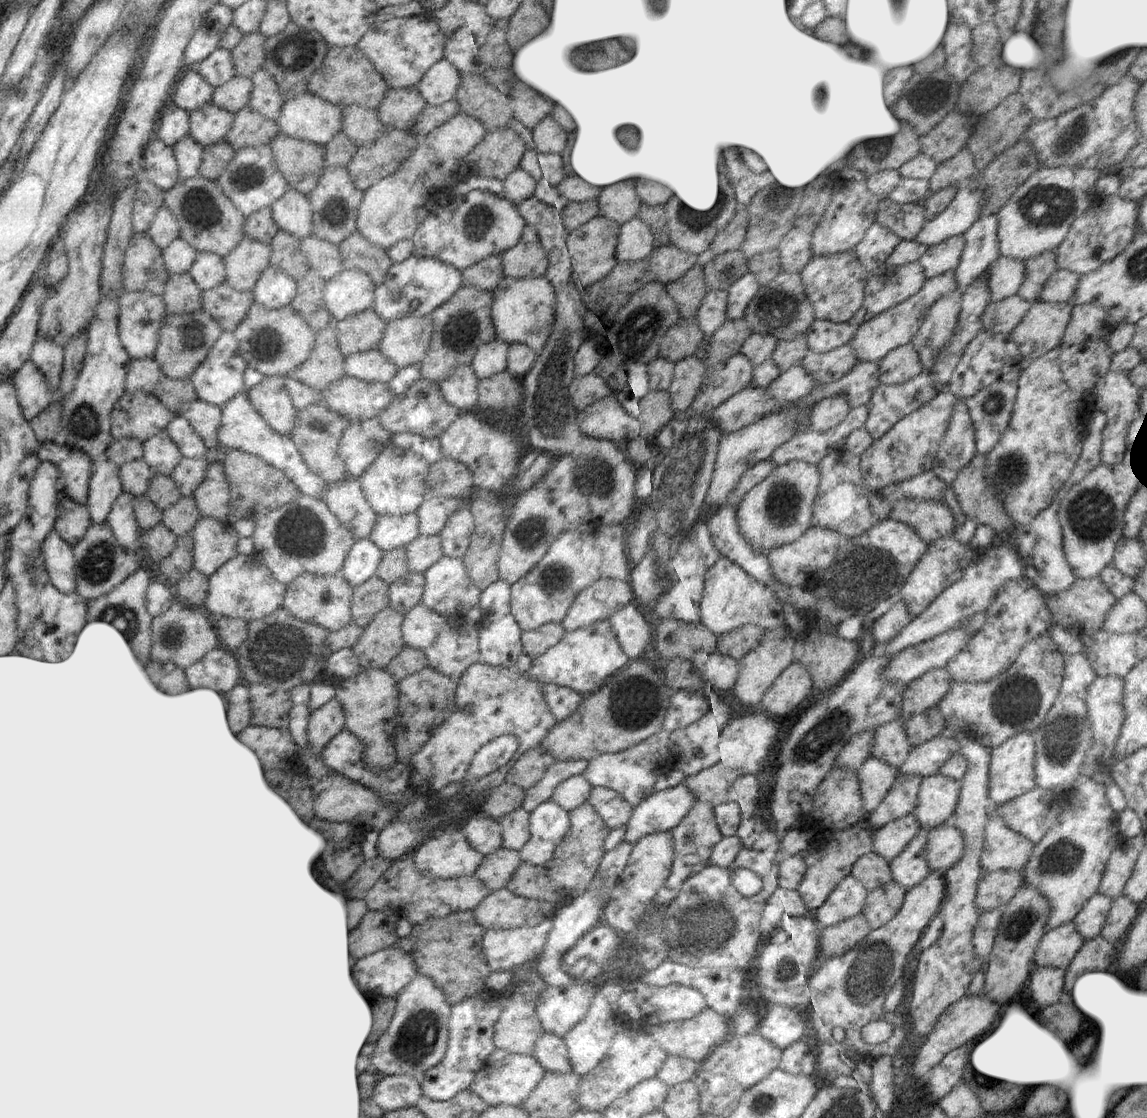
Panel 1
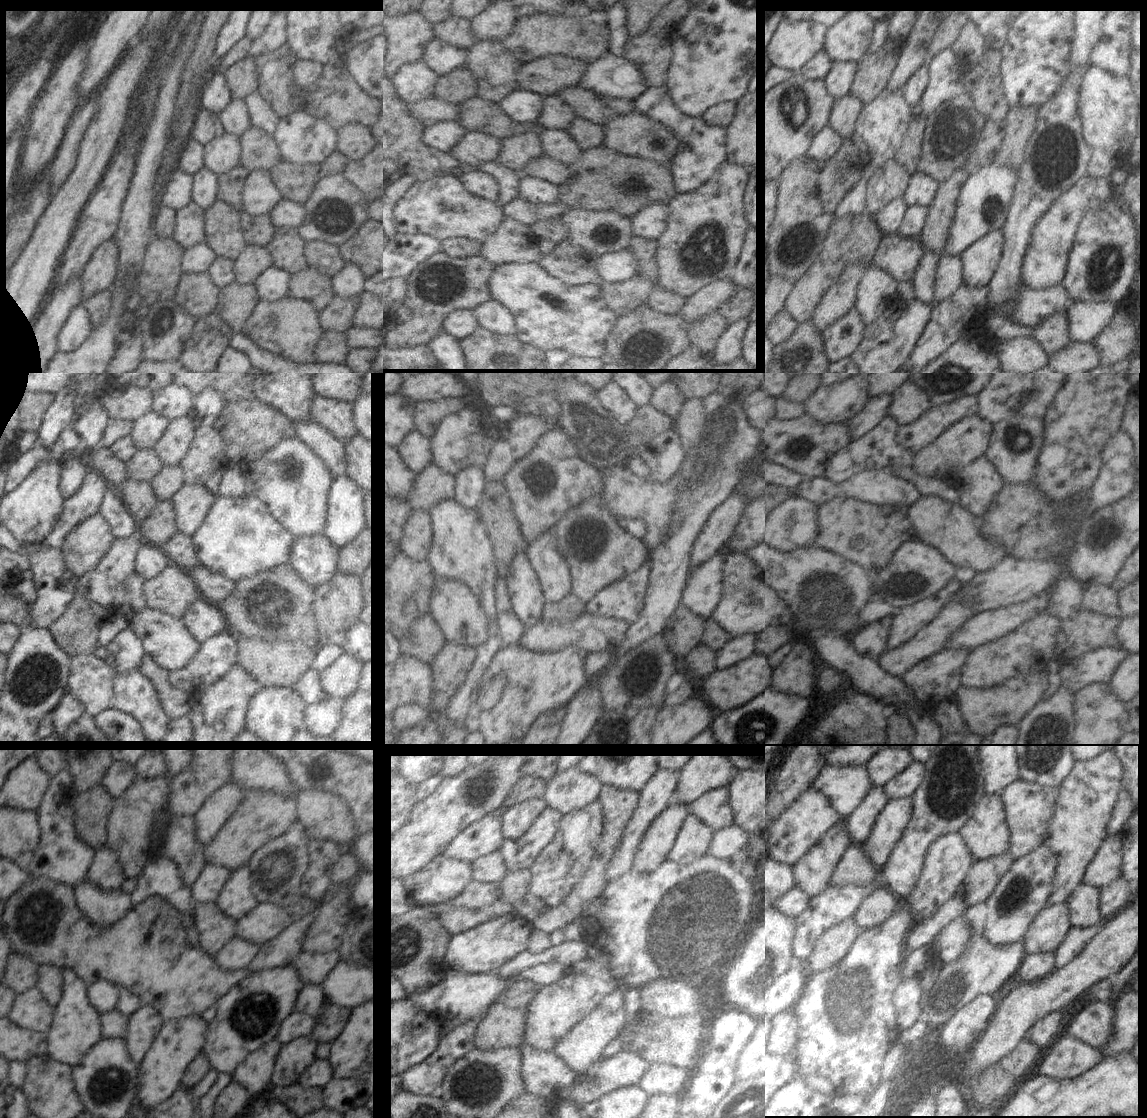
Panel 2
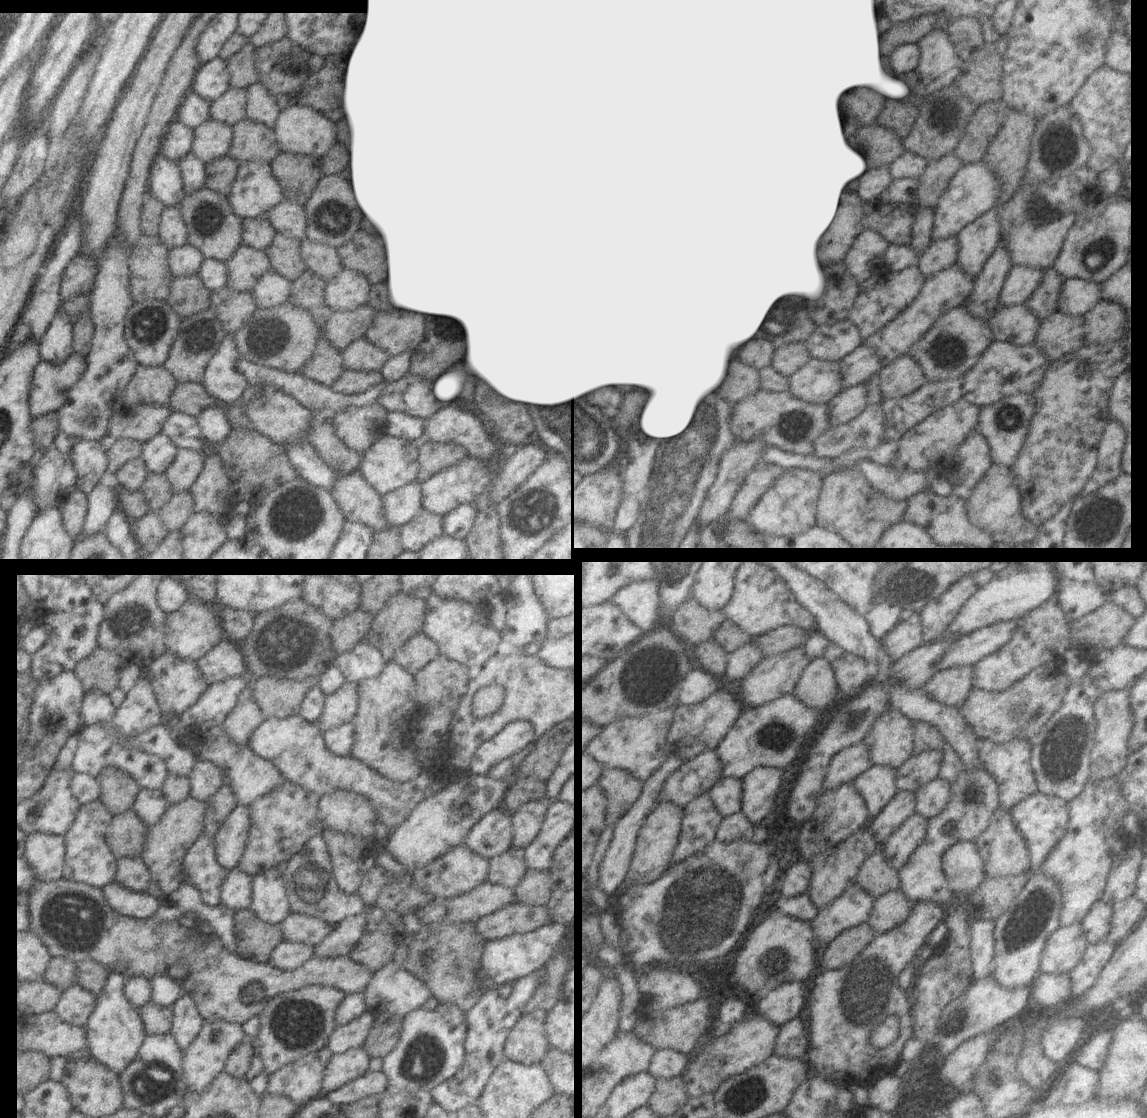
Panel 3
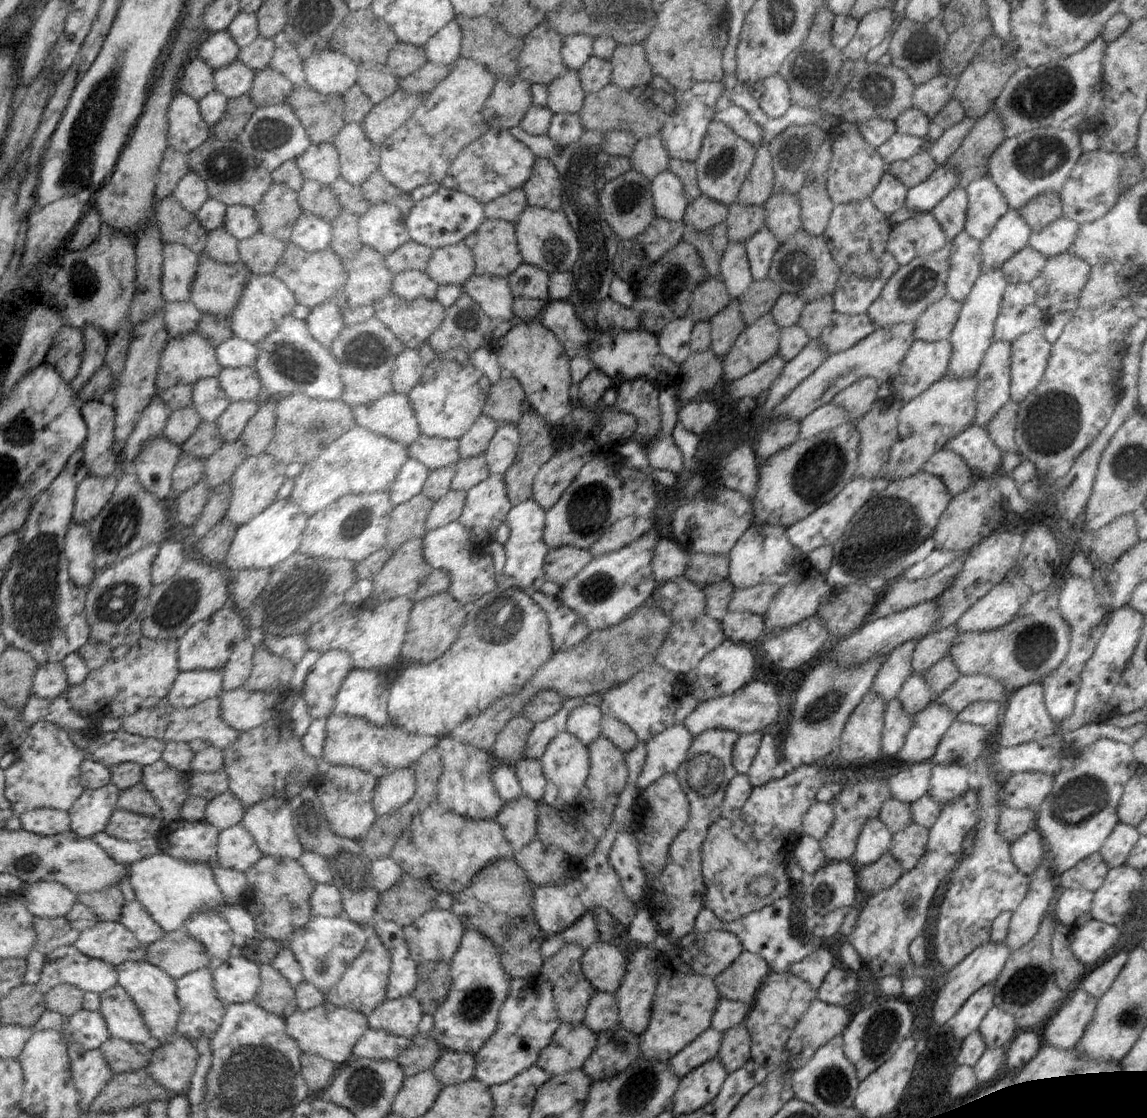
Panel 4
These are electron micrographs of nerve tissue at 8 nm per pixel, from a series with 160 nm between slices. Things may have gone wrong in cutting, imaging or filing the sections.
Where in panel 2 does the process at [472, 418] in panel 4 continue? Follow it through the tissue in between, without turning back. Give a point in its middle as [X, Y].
[390, 417]

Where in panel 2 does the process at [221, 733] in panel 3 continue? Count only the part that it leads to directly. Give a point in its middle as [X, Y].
[250, 768]

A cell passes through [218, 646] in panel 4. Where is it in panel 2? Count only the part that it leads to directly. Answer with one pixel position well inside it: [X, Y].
[205, 619]

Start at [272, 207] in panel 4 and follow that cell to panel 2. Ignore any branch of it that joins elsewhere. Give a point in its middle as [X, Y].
[254, 261]

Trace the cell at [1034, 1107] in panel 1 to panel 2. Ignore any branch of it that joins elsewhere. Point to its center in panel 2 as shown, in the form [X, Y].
[1069, 1058]

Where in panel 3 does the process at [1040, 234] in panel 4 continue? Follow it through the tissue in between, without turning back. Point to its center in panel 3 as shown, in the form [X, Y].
[1078, 297]

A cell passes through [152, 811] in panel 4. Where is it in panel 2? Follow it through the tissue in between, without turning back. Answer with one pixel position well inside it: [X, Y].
[92, 811]

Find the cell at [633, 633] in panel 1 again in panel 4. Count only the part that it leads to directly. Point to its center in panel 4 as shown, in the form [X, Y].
[670, 562]

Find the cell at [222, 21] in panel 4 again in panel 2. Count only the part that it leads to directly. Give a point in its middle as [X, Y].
[235, 27]

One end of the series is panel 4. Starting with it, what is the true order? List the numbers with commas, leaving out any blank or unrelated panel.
4, 1, 3, 2

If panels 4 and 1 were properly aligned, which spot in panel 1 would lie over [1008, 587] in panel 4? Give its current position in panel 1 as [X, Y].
[985, 639]

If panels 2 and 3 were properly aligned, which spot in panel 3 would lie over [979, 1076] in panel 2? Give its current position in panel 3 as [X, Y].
[996, 1095]

